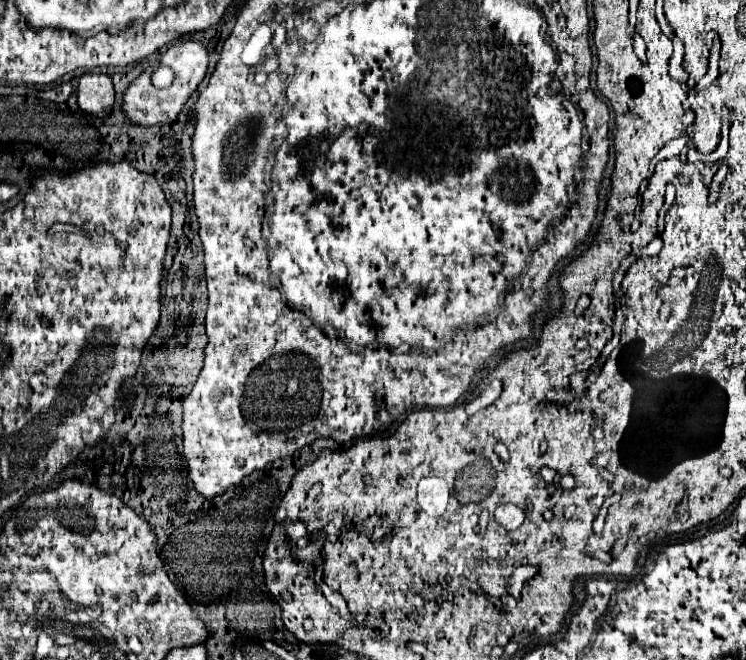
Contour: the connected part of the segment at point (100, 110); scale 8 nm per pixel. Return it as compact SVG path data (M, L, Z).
M84 73L78 85L78 107L84 113L106 119L114 107L114 89L108 75Z

